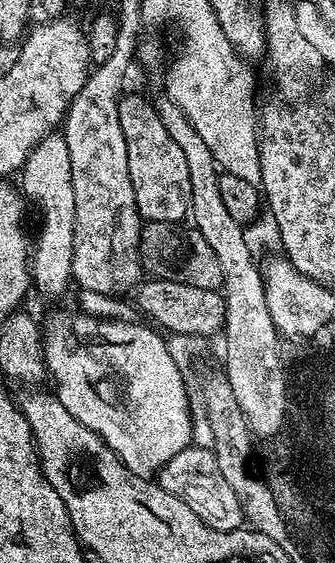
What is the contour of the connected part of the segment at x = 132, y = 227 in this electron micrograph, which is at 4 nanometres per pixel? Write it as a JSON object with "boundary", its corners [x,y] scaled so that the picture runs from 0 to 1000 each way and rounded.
{"boundary":[[[352,52],[349,82],[313,112],[287,115],[215,178],[185,217],[206,263],[212,332],[221,336],[224,400],[215,494],[224,504],[299,524],[397,515],[427,494],[418,414],[427,400],[388,321],[376,250],[352,210],[352,179],[373,163],[388,119],[403,110],[418,66]]]}

